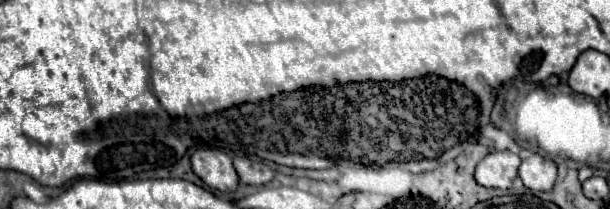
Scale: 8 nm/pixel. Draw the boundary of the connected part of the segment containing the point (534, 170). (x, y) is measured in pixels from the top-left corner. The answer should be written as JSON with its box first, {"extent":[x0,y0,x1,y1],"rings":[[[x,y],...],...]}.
{"extent":[518,154,556,192],"rings":[[[532,154],[530,158],[522,160],[518,176],[522,178],[524,186],[538,192],[546,192],[556,182],[556,164],[552,160],[542,158],[540,154]]]}

